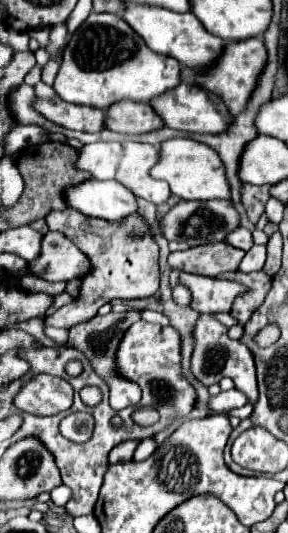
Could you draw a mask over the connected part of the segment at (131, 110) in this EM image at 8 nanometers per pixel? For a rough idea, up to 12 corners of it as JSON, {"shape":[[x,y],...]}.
{"shape":[[114,104],[106,128],[146,134],[164,128],[150,104]]}

